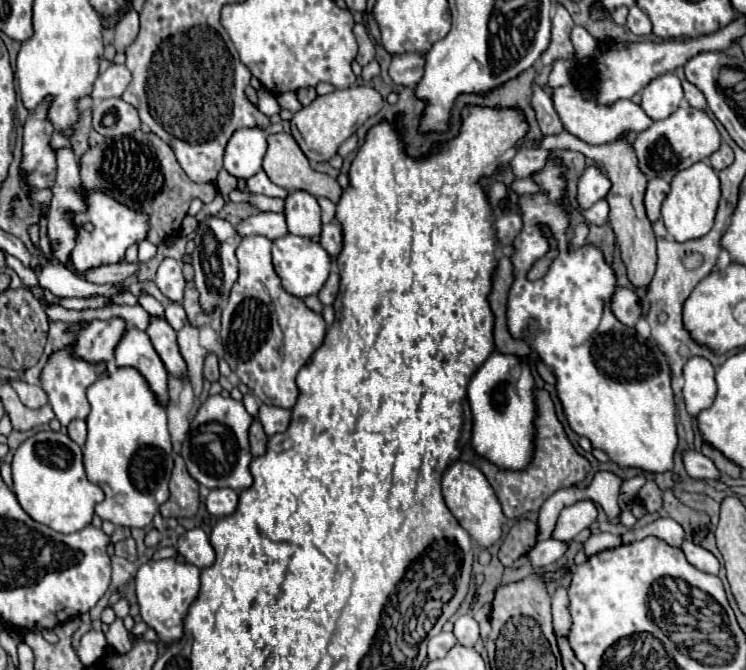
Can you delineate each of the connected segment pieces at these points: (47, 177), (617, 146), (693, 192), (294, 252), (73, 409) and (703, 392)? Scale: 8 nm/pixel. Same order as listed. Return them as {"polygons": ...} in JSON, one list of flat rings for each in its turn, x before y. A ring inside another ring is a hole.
{"polygons":[[[46,97,24,123,24,157,22,169,28,173,28,191,52,187,56,179,56,155,50,149,52,123,46,119,52,97]],[[566,131,558,133,558,135,544,135,540,141,536,141,538,147,542,149,572,149,572,151,580,151,582,155,596,159,598,163,602,163,602,167,608,171,608,177,612,179,612,191,608,193,608,205,610,205,610,225,614,229,616,235,616,245,620,247,622,253,622,261,626,263,628,269,628,279,638,287,644,289,656,269,656,237,652,231,652,223,646,217,646,207,644,207,644,191,646,191,646,177,638,167,638,159,634,153,632,143,626,139,626,133,622,133,616,141,600,145,600,147,592,147,586,145,584,141,576,139,574,135,568,135]],[[700,161,694,163,690,169,676,173,670,183,670,193,662,203,662,219,670,237,676,239,678,243,704,237,712,229,718,201,720,201,720,179,718,173,712,171,712,167,708,167,708,163]],[[290,233,272,243,272,263,276,275,280,277,282,289,300,301,308,295,318,295,330,273,330,255,322,249,322,245,310,237,298,237]],[[66,349,60,353,54,353,50,357,48,365,42,371,42,385,44,385,44,391,50,399,54,413,62,425,68,425,72,419,86,419,88,417,90,403,86,399,86,389,98,379,98,375,102,371,104,371,104,365,92,365,92,363,78,361,78,359,70,357]],[[692,357,684,365,684,403,692,417,708,409,716,397,714,365,706,357]]]}

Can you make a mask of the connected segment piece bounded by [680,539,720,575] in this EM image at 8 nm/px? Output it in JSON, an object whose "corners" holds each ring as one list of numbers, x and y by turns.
{"corners":[[686,539,686,541,682,543,682,547,680,547,680,549,684,551,684,555,686,555,688,563,690,563,690,565,694,565,696,569,700,569,700,571,704,571,704,573,712,573,712,575,716,575,716,573,718,573,718,569,720,569,718,559,716,559,710,551,706,551,704,547,694,545,690,539]]}

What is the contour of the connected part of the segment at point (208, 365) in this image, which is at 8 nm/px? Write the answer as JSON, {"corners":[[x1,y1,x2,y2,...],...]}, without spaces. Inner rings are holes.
{"corners":[[212,353,206,357,204,377,206,377,206,381,210,381,210,383,218,381,218,377,220,377,220,373,218,373,218,359,216,359,216,355,212,355]]}

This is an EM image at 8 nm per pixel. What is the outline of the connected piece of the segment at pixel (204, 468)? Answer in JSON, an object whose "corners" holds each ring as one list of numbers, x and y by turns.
{"corners":[[222,395,208,397,200,405,196,417,192,419,190,433,182,443,180,455,188,467,188,473,208,489,220,489,220,487,230,487,234,491,250,489,254,479,250,473,252,453,248,443,248,429,252,423,254,417,248,415,244,403,234,401,232,397,226,399]]}

